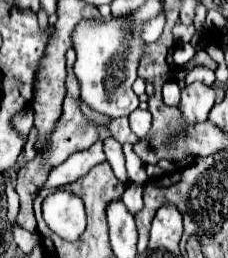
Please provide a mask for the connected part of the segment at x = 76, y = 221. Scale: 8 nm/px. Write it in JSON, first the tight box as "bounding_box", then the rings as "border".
{"bounding_box":[43,190,87,242],"border":[[[57,190],[43,200],[43,218],[54,233],[69,242],[77,241],[87,225],[83,200],[67,190]]]}

